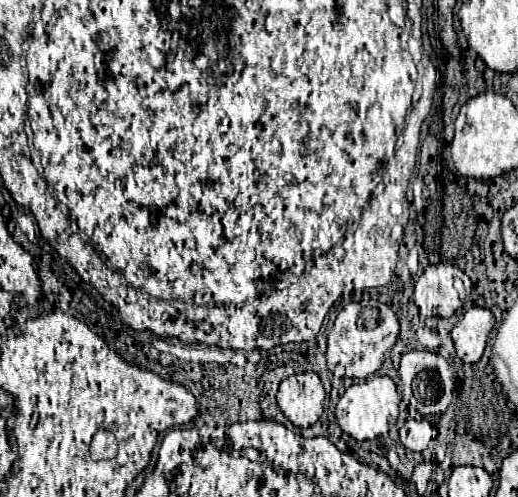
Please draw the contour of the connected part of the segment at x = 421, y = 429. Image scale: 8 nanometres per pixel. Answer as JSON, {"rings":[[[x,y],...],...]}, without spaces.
{"rings":[[[407,420],[401,428],[399,428],[399,436],[401,436],[401,444],[407,450],[413,452],[421,452],[429,446],[431,438],[435,436],[435,428],[427,422],[427,420]]]}

